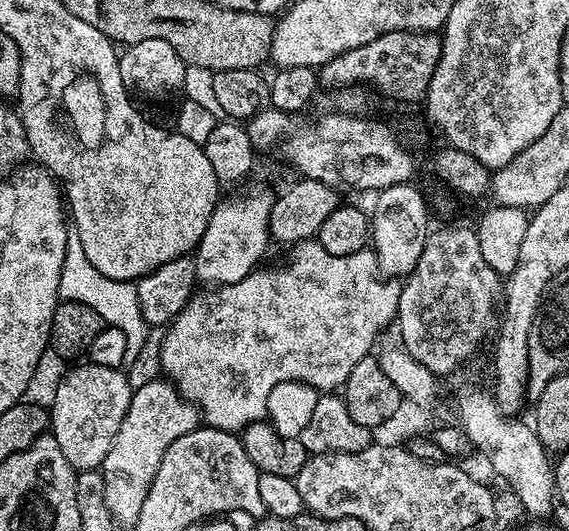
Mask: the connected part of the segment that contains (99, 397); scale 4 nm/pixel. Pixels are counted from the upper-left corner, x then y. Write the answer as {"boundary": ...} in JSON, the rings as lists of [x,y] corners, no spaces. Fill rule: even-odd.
{"boundary":[[[85,364],[63,375],[62,382],[54,389],[54,402],[48,405],[52,436],[60,443],[64,459],[68,459],[76,471],[98,469],[104,463],[104,455],[108,455],[108,447],[112,447],[120,423],[124,423],[132,392],[132,384],[122,369]]]}

